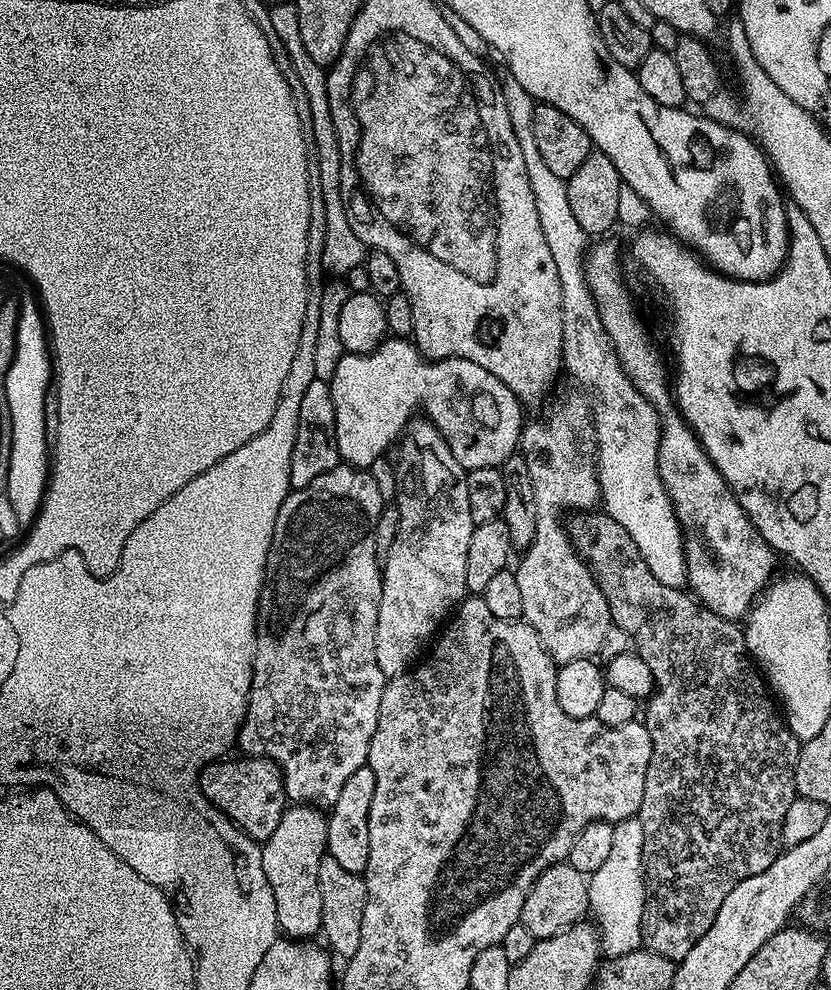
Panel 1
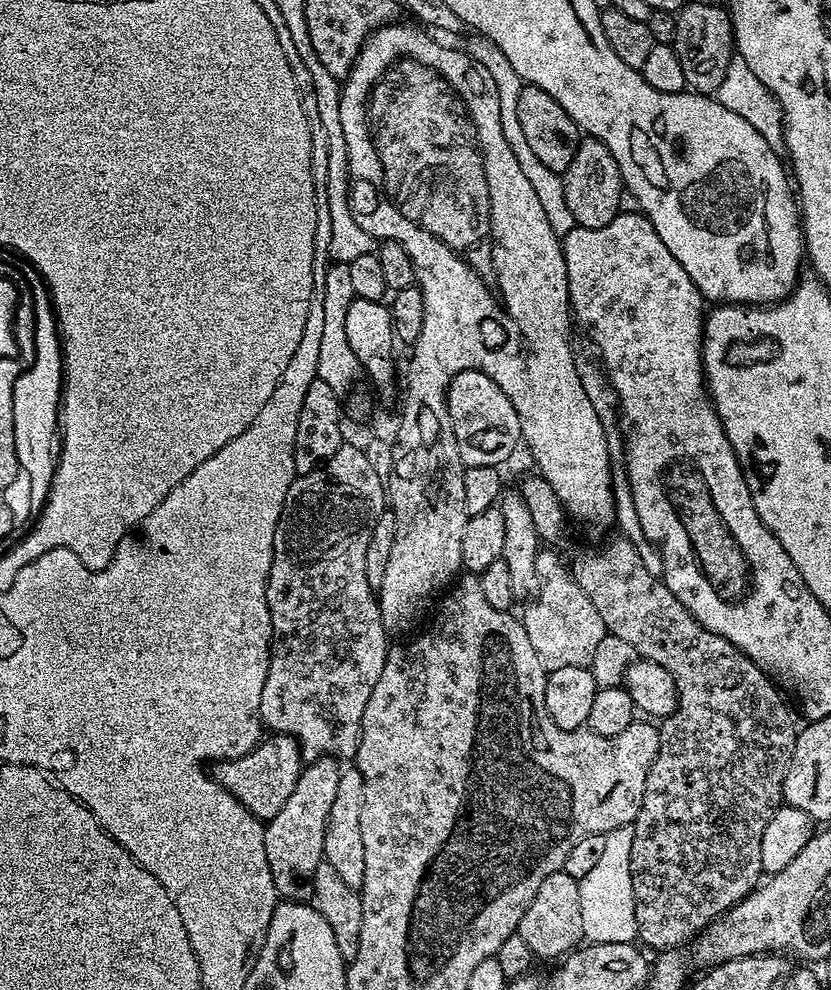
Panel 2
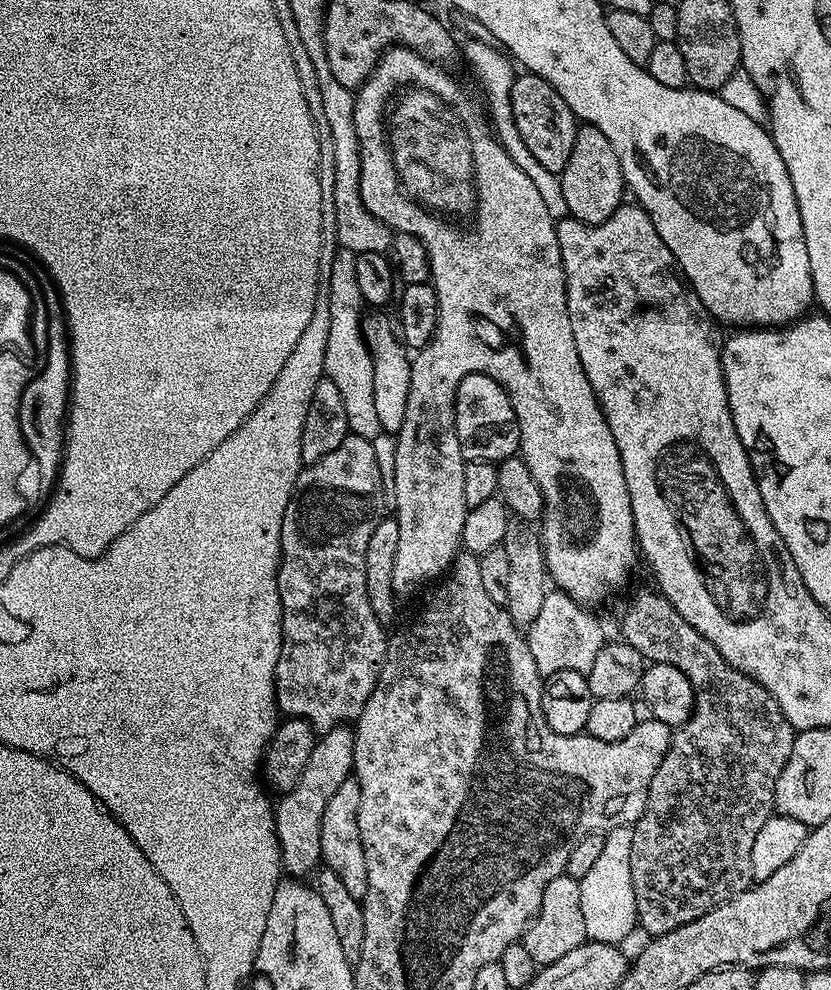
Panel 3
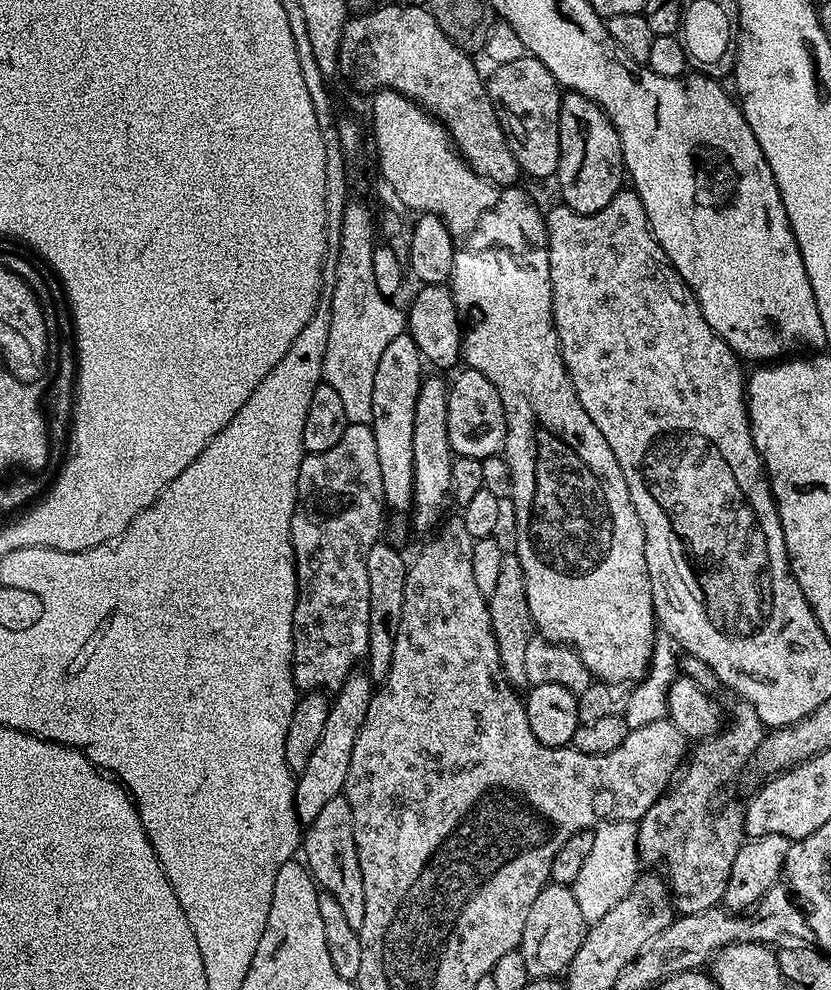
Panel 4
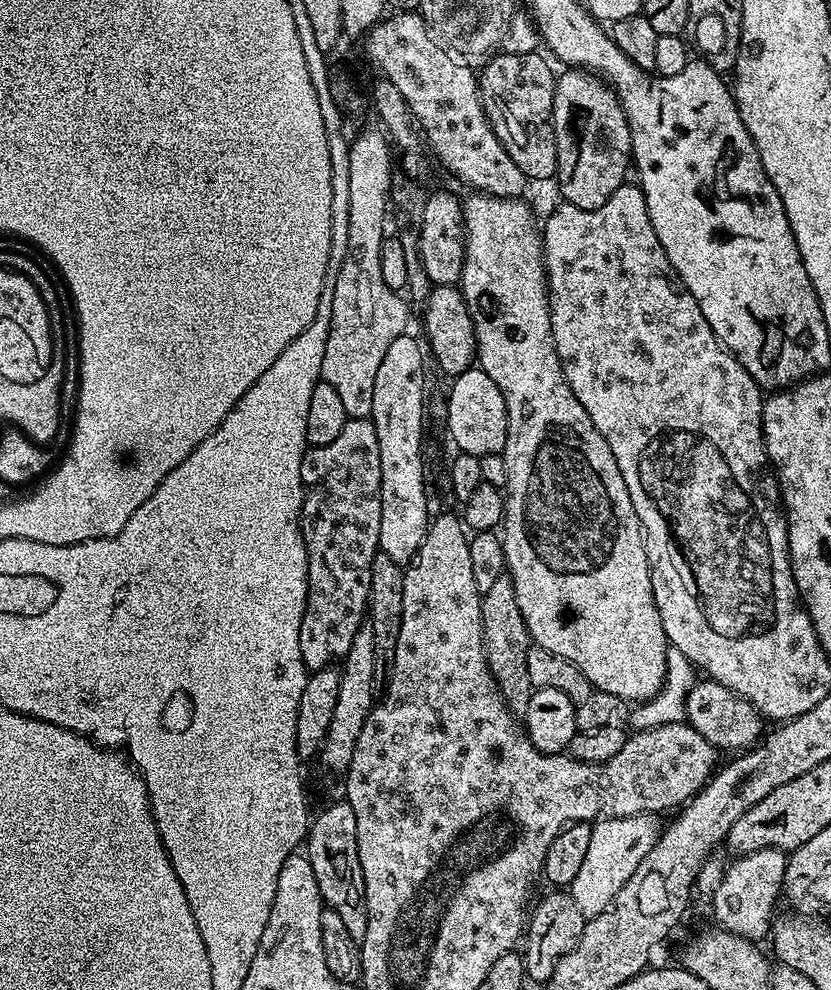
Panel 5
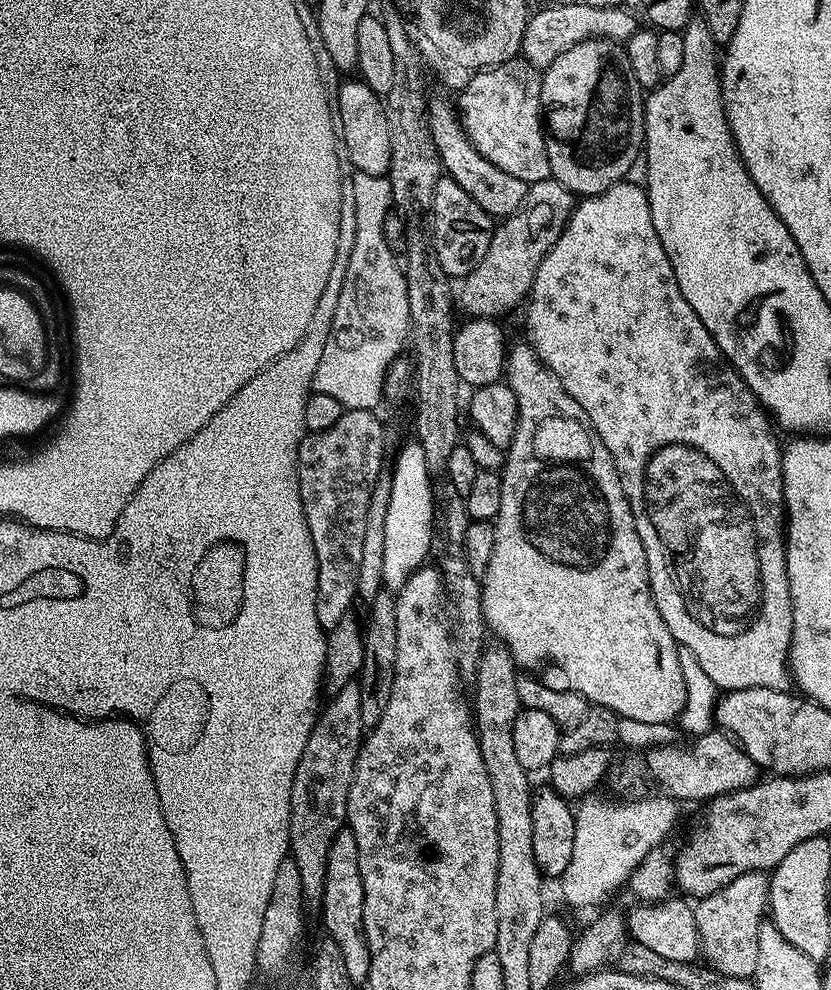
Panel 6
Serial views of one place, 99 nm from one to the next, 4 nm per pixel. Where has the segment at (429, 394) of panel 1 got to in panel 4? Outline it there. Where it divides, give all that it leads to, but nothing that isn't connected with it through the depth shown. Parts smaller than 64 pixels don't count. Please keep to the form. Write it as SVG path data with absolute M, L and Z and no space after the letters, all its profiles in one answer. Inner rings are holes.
M465 367L453 378L448 389L448 446L456 456L469 456L485 460L487 456L497 455L504 447L504 441L508 438L508 417L504 415L504 399L492 383L478 370Z

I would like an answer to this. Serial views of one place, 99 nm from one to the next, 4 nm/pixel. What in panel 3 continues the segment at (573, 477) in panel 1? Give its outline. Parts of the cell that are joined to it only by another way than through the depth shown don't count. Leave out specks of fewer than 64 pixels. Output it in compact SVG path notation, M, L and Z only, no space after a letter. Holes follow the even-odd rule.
M563 594L545 595L542 610L538 610L538 618L526 629L528 649L534 658L534 666L541 677L547 678L561 672L582 672L587 674L590 666L594 666L594 658L600 653L606 643L604 632L595 628L596 620L587 616L570 596Z

